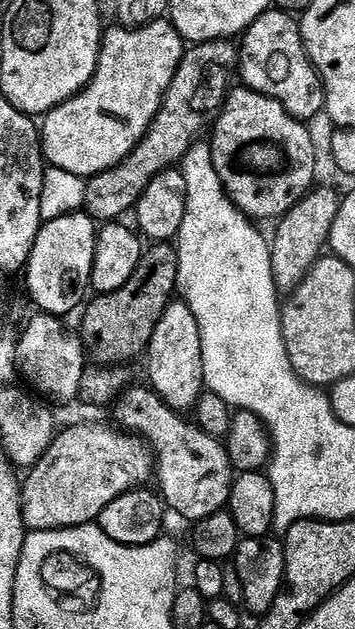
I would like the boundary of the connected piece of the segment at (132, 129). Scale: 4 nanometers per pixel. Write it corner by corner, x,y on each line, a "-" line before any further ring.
153,21
139,29
127,29
121,25
115,28
115,31
105,32
98,71
91,82
73,99
54,108
45,116
46,124
41,124
42,153
45,162
51,167
59,167
60,170
68,170
83,177
98,175
129,158
159,118
162,98
173,85
174,75
176,79
182,66
184,40
170,21

